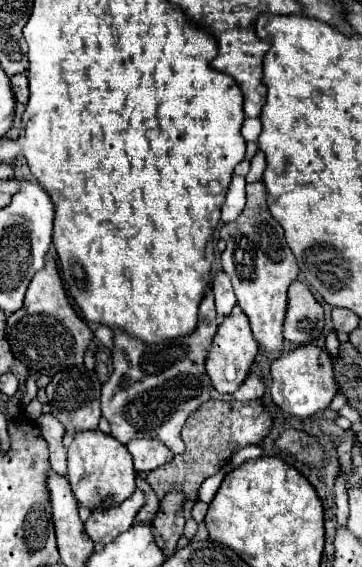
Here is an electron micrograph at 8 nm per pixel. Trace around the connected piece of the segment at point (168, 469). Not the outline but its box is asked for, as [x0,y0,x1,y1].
[146,400,272,500]

